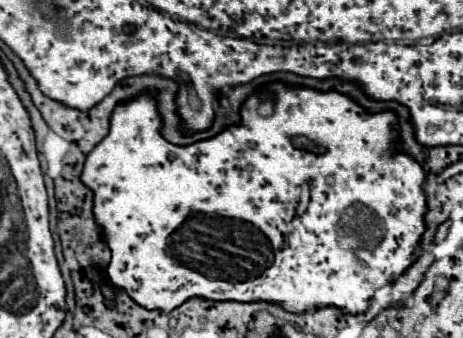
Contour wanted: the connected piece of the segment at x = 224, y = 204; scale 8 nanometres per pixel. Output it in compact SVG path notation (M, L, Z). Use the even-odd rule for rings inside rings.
M269 82L243 102L239 110L239 122L227 126L213 138L199 140L187 146L177 146L163 138L161 128L163 118L157 110L157 98L153 92L141 92L131 100L117 102L111 114L109 134L91 150L81 174L81 182L93 192L93 216L95 224L101 228L101 242L111 250L111 260L105 268L93 266L95 276L105 274L99 282L107 300L115 300L117 290L123 290L141 308L161 312L171 312L185 304L189 298L203 298L211 302L269 302L279 304L283 310L293 314L313 314L321 308L335 306L345 314L357 316L367 312L375 290L383 288L383 282L393 284L417 260L417 250L421 246L427 216L427 200L423 190L425 170L411 154L397 148L399 122L395 112L385 110L369 114L351 96L337 90L319 92L305 86ZM265 100L273 104L271 116L261 116L257 112L259 104Z

